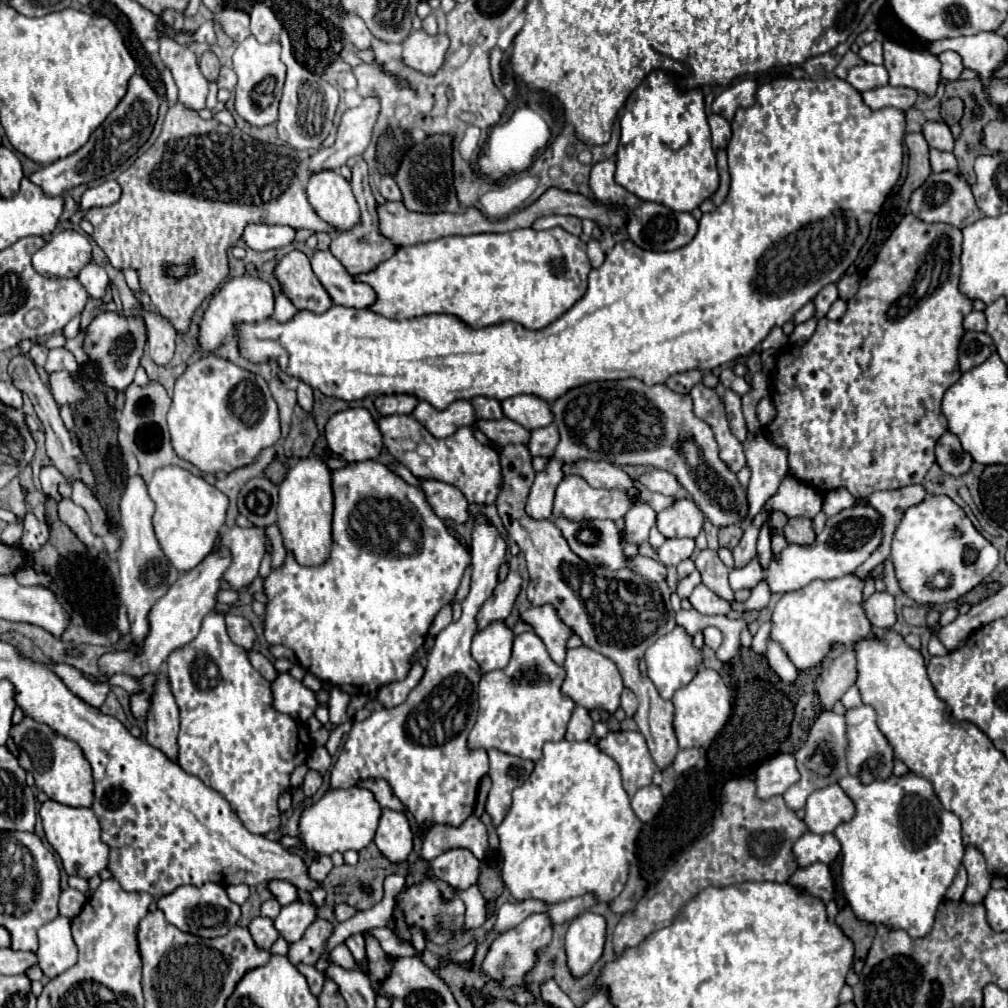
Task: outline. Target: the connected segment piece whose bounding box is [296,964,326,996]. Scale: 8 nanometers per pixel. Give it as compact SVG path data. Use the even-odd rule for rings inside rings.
M298 964L296 968L306 976L306 980L308 980L308 986L310 986L312 994L314 994L314 996L318 996L318 994L320 994L320 990L322 990L322 984L324 984L324 980L326 980L326 976L324 976L320 970L316 970L314 966L308 966L308 964Z

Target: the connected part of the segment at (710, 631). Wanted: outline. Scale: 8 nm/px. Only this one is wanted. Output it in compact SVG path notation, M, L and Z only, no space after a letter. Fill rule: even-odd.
M706 627L703 630L704 644L713 650L717 650L723 641L721 631L716 627Z

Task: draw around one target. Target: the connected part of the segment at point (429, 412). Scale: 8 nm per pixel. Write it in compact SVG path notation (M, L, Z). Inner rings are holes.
M422 400L422 402L418 402L418 406L414 408L412 414L436 438L452 436L452 432L456 432L458 428L474 426L478 420L474 406L468 400L456 400L446 410L436 410L432 404Z

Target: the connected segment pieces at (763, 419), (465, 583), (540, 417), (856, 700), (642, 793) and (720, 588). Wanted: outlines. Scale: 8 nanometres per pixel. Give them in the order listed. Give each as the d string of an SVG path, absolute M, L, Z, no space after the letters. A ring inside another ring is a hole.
M770 396L762 398L762 400L758 402L756 412L758 412L758 420L760 420L760 424L762 424L762 426L768 424L768 422L774 418L774 412L776 412L776 408L774 408L774 404L772 404L772 398L770 398Z
M468 566L468 568L464 570L462 582L460 582L458 592L456 592L456 600L458 600L458 602L462 602L462 600L466 598L466 594L468 594L468 588L470 588L470 572L472 572L472 566Z
M512 396L502 402L502 410L506 418L518 422L528 430L544 428L554 422L550 404L546 400L540 400L538 396Z
M852 686L852 688L842 696L842 704L844 704L846 708L854 708L854 706L860 706L860 704L862 704L860 692L858 692L856 686Z
M650 784L636 792L636 796L632 798L632 810L642 822L650 822L658 814L662 802L664 802L664 796L660 788L656 784Z
M700 550L700 554L696 556L696 570L702 574L702 584L706 584L714 594L718 594L720 598L732 602L734 600L734 592L728 584L728 572L730 568L726 568L722 564L722 560L718 558L716 550Z

